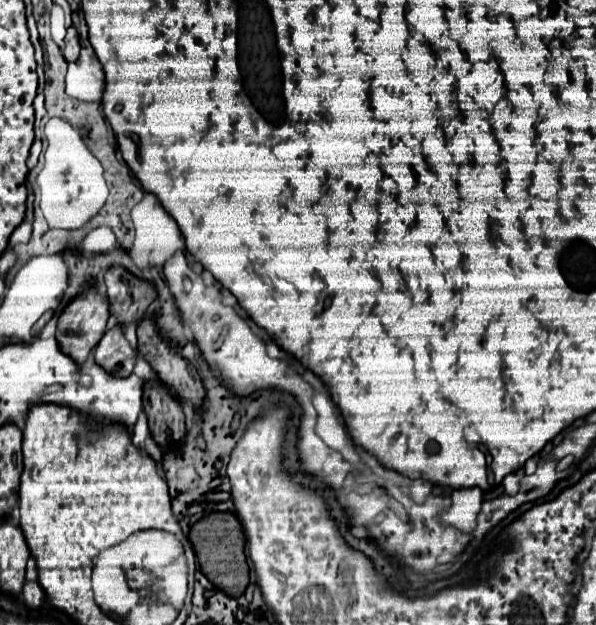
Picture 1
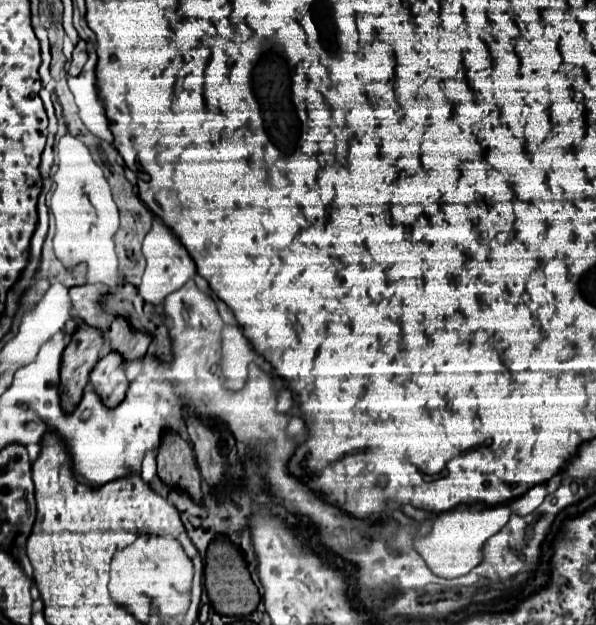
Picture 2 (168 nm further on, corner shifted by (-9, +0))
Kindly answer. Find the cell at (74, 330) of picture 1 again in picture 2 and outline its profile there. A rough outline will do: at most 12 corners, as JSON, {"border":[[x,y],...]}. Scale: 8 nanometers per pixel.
{"border":[[82,324],[60,366],[60,404],[66,414],[80,402],[102,344]]}

